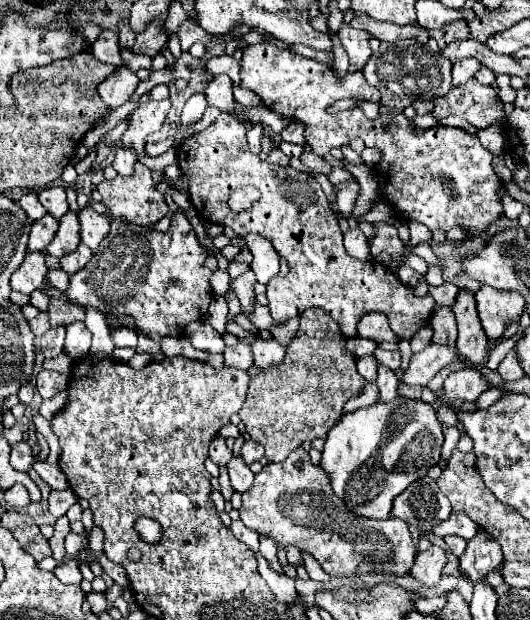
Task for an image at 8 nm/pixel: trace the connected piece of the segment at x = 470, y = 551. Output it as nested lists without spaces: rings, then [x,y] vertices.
[[[480,530],[470,542],[460,558],[460,570],[470,576],[472,582],[484,578],[488,572],[498,568],[502,564],[502,552],[496,540],[488,536],[484,530]]]

